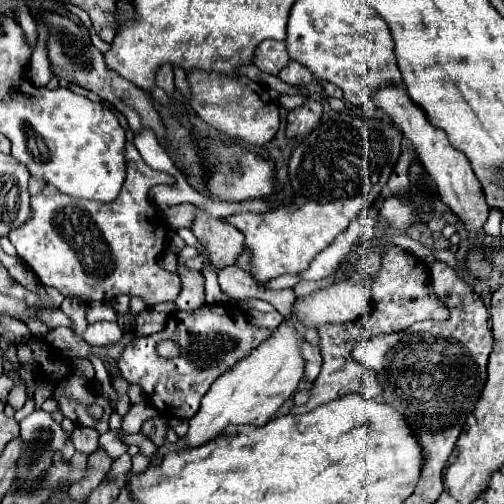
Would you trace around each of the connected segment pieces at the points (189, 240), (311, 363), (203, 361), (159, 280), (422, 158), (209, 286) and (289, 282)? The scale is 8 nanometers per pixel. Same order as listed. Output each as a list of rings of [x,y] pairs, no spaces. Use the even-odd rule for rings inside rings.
[[[181,228],[176,230],[177,234],[185,241],[187,245],[194,246],[206,257],[206,250],[202,247],[202,244],[196,239],[191,231],[191,228]]]
[[[304,341],[302,343],[302,359],[304,359],[304,379],[314,381],[320,373],[320,365],[322,365],[322,357],[320,357],[318,347]]]
[[[202,305],[194,311],[178,311],[162,331],[134,339],[124,349],[118,367],[128,383],[136,383],[144,389],[146,397],[156,395],[156,409],[160,415],[190,419],[198,411],[200,399],[210,385],[270,335],[272,329],[252,325],[248,313],[234,305]],[[162,341],[178,343],[180,355],[174,359],[160,357],[156,347]]]
[[[126,141],[124,159],[126,159],[126,179],[120,189],[120,195],[112,203],[68,197],[58,189],[54,189],[52,185],[46,185],[38,195],[32,197],[34,219],[28,221],[28,225],[12,229],[8,233],[8,239],[16,247],[18,257],[34,271],[38,281],[56,287],[64,297],[70,295],[82,299],[84,303],[90,303],[90,301],[110,301],[112,297],[118,295],[130,295],[130,297],[142,297],[146,307],[154,307],[166,301],[176,301],[182,289],[180,277],[176,273],[164,271],[156,261],[156,257],[164,249],[164,239],[168,235],[168,229],[164,229],[160,213],[148,201],[150,187],[160,183],[172,185],[174,177],[144,165],[132,141]]]
[[[384,89],[384,93],[376,93],[374,103],[378,109],[382,109],[396,125],[400,125],[406,141],[414,145],[418,161],[424,165],[426,173],[436,181],[440,199],[466,223],[466,229],[470,235],[478,235],[482,231],[482,225],[488,217],[488,205],[484,205],[484,199],[480,197],[480,183],[476,181],[476,175],[472,173],[472,167],[468,165],[468,159],[458,149],[452,149],[448,145],[448,137],[440,133],[438,129],[432,129],[428,125],[428,119],[424,117],[424,111],[412,103],[412,99],[400,89]]]
[[[208,261],[204,263],[202,273],[204,273],[204,279],[206,279],[206,303],[228,303],[228,297],[220,291],[216,273],[214,273],[214,269],[210,267]]]
[[[282,275],[282,277],[276,277],[276,281],[268,281],[268,285],[264,285],[266,289],[286,289],[286,287],[294,287],[296,283],[300,281],[298,275]]]

